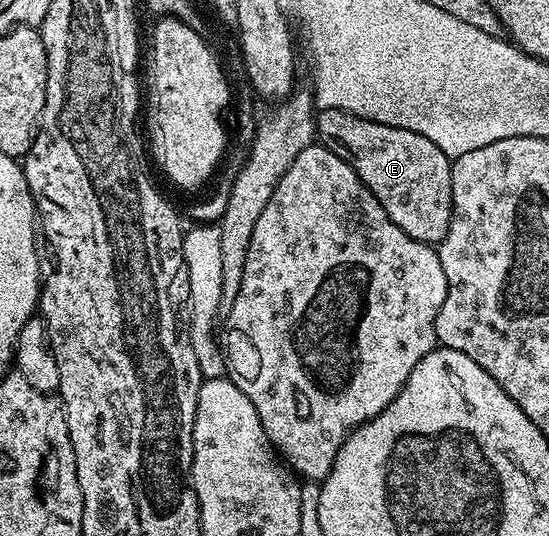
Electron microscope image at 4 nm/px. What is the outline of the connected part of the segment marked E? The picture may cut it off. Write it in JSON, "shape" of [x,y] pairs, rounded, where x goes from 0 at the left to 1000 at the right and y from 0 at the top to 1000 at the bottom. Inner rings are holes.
{"shape":[[[588,203],[574,218],[574,248],[583,269],[594,271],[625,304],[632,304],[654,326],[654,334],[690,371],[698,394],[749,446],[769,450],[791,461],[803,455],[814,438],[814,424],[821,416],[825,381],[821,379],[821,297],[785,267],[785,259],[770,259],[756,244],[741,244],[734,237],[705,237],[698,229],[683,229],[676,222],[661,222],[645,211],[623,203]]]}

